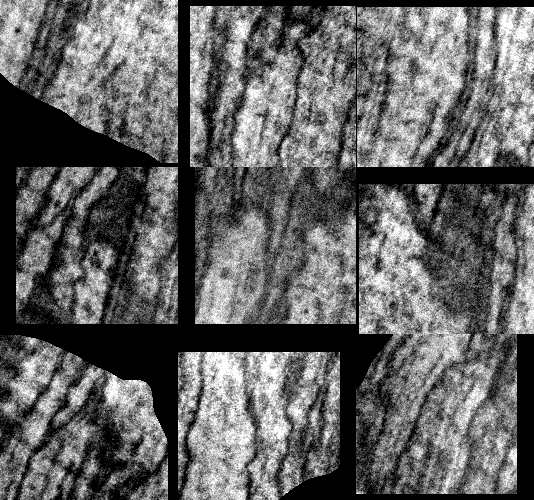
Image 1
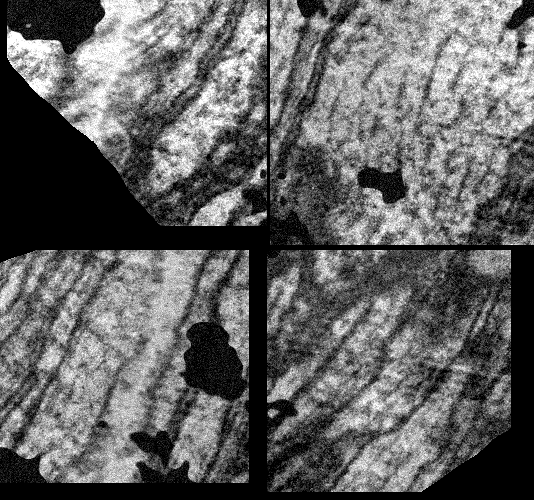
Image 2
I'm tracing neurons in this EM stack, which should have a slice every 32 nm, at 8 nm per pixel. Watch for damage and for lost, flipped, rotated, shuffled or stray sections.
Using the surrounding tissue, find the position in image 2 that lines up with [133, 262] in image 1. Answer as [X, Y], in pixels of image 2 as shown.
[257, 52]

